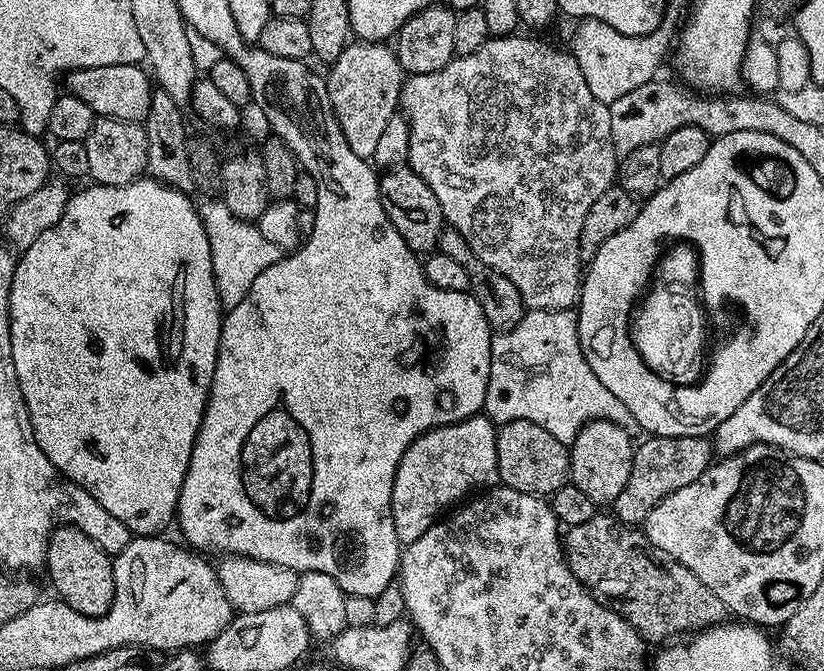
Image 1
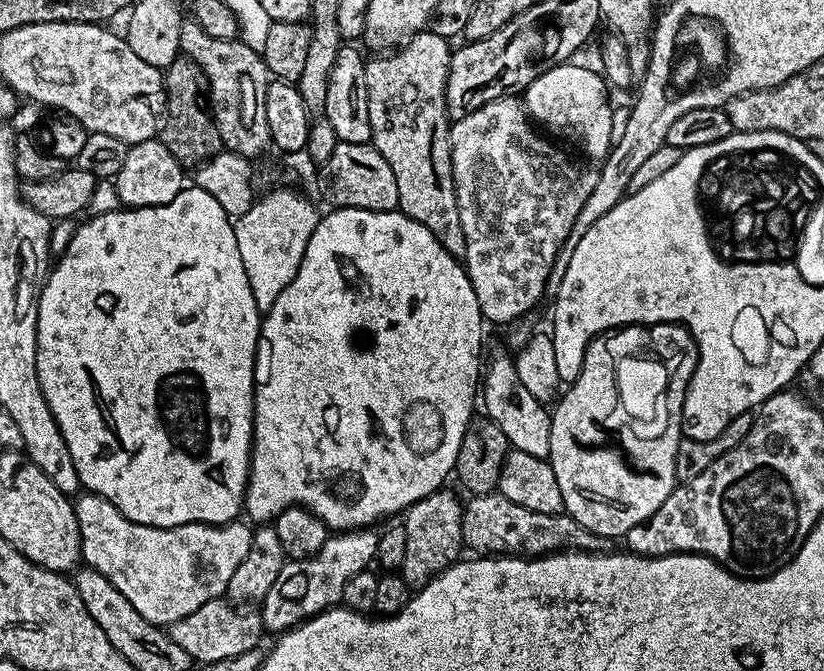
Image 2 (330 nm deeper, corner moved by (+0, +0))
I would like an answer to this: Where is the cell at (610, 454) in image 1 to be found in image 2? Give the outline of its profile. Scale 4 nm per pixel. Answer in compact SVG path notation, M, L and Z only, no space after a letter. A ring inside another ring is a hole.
M675 322L651 326L642 324L621 326L610 332L601 332L589 342L586 354L582 358L578 378L573 384L569 384L563 389L562 395L555 401L554 407L551 409L550 452L547 456L547 462L554 470L554 478L558 478L558 490L562 490L564 512L570 518L574 518L574 522L578 522L578 526L599 536L624 538L627 537L630 530L634 530L634 526L651 518L654 510L658 510L658 506L662 506L662 502L666 502L666 498L670 498L670 494L676 489L678 483L674 470L674 458L678 458L678 446L682 439L684 396L688 392L688 384L692 381L692 375L699 360L700 351L696 340L684 325Z

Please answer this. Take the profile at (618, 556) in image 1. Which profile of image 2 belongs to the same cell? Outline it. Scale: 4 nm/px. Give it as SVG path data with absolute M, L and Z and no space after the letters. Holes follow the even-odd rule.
M499 491L472 496L469 501L464 504L462 514L462 538L464 548L473 548L476 554L539 558L565 550L603 552L610 544L609 537L578 526L567 514L538 514L538 510L526 510L526 506L510 502L510 498L500 495Z

